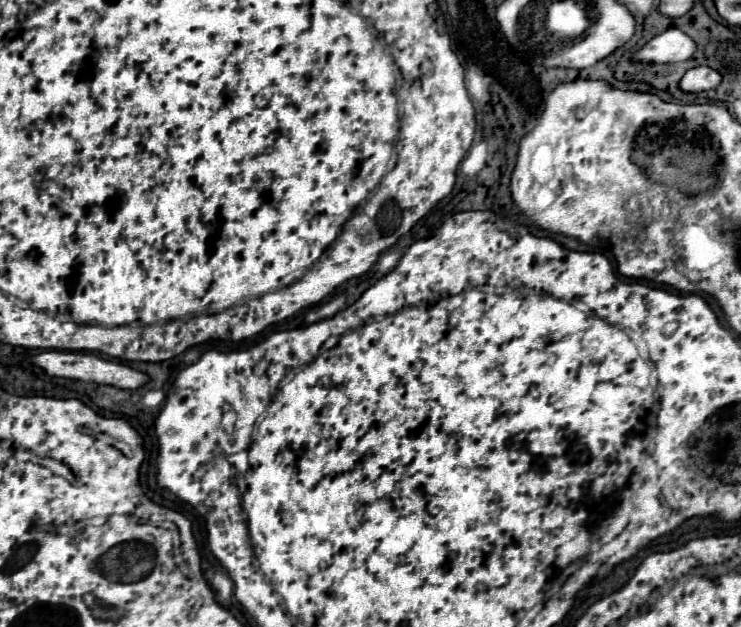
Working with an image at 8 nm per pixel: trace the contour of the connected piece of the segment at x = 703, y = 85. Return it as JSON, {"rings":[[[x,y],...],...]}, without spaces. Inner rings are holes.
{"rings":[[[702,65],[702,67],[694,67],[684,73],[684,77],[680,81],[680,89],[696,93],[696,91],[714,89],[720,85],[720,81],[722,81],[722,75],[716,69]]]}

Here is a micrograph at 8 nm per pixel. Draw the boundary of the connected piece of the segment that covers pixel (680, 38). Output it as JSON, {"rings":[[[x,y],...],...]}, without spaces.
{"rings":[[[670,27],[664,33],[648,41],[640,51],[638,59],[644,63],[676,63],[686,61],[696,53],[696,41],[678,27]]]}

